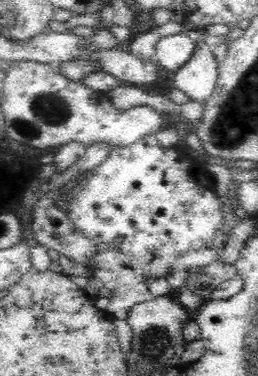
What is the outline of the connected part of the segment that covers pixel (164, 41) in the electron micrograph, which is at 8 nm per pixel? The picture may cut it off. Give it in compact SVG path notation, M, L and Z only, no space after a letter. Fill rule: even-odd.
M174 34L162 38L154 52L154 60L168 76L184 66L196 49L196 42L186 34Z

